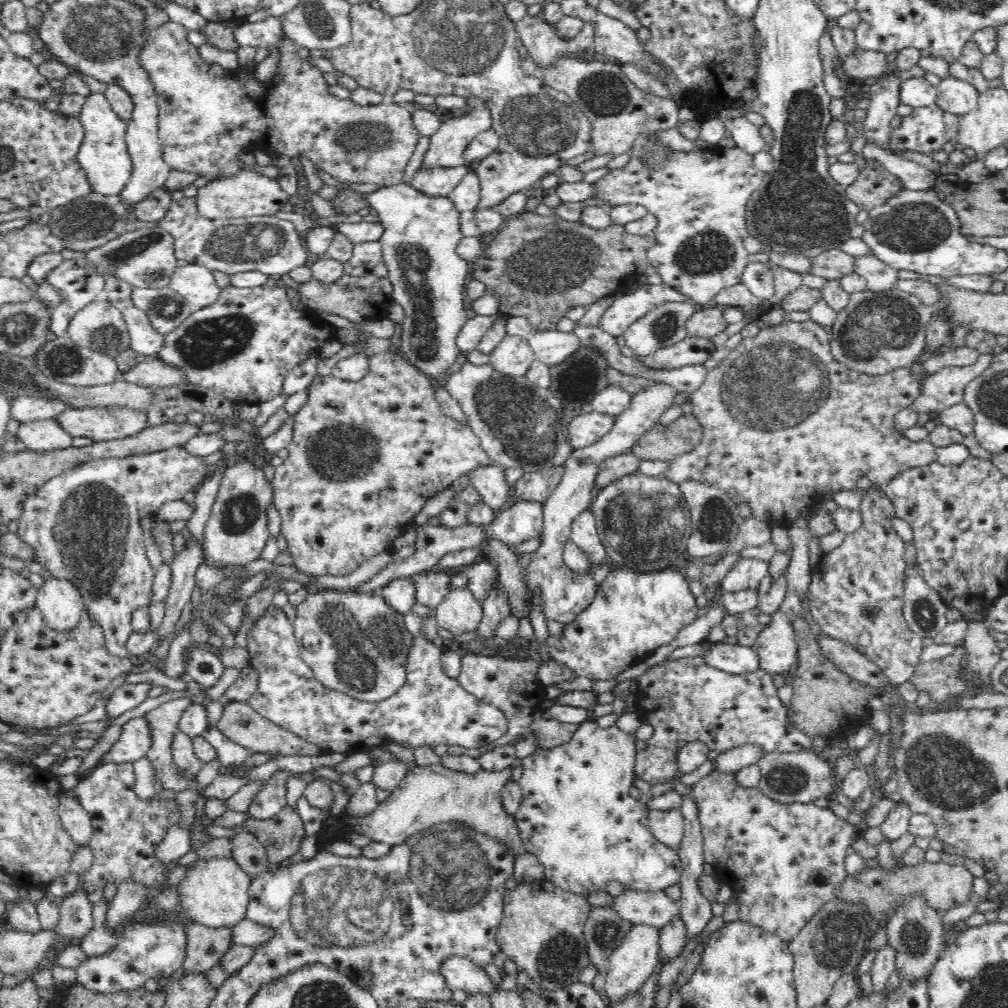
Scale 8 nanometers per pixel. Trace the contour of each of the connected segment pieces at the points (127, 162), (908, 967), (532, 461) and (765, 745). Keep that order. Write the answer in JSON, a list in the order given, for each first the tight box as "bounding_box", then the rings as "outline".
[{"bounding_box":[77,92,133,196],"outline":[[[90,92],[79,119],[83,124],[85,137],[80,145],[77,159],[87,174],[92,191],[105,196],[119,196],[130,181],[133,168],[132,157],[125,139],[128,123],[118,117],[105,93],[98,92]]]},{"bounding_box":[886,894,946,982],"outline":[[[914,894],[886,923],[887,946],[897,952],[895,968],[899,970],[901,980],[915,982],[924,976],[929,976],[929,972],[945,949],[946,926],[940,918],[940,913],[930,908],[923,896]]]},{"bounding_box":[444,358,572,473],"outline":[[[466,358],[462,360],[461,369],[455,373],[450,374],[444,386],[449,390],[452,398],[455,398],[462,407],[464,415],[466,415],[467,425],[478,435],[480,439],[481,448],[487,453],[487,456],[496,465],[500,465],[503,468],[521,468],[525,473],[532,471],[542,471],[547,466],[564,465],[567,458],[572,454],[571,444],[566,443],[567,431],[562,430],[562,402],[560,398],[556,398],[552,391],[536,386],[533,382],[530,382],[525,376],[510,377],[498,372],[490,363],[483,365],[474,365],[470,363]]]},{"bounding_box":[634,653,815,785],"outline":[[[694,653],[690,658],[670,660],[662,666],[648,668],[639,677],[638,686],[640,690],[635,693],[634,713],[642,722],[646,721],[652,726],[654,735],[647,741],[645,750],[637,752],[635,774],[650,785],[672,782],[677,768],[678,741],[703,741],[709,750],[718,753],[728,752],[742,744],[761,746],[763,754],[815,749],[813,740],[790,723],[787,708],[778,697],[778,688],[774,686],[773,676],[760,669],[745,674],[729,674],[709,666],[702,653]]]}]

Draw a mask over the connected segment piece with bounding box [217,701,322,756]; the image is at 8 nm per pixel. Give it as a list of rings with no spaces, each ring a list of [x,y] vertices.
[[[234,701],[223,709],[223,716],[217,723],[218,731],[220,731],[223,736],[226,736],[227,740],[250,749],[252,753],[271,752],[271,754],[281,754],[281,756],[292,756],[293,754],[297,754],[298,756],[316,756],[322,753],[322,750],[315,744],[295,736],[292,732],[258,715],[258,713],[244,701]]]

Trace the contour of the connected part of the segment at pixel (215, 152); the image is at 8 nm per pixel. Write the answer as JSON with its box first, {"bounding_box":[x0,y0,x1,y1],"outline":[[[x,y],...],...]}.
{"bounding_box":[138,21,421,187],"outline":[[[174,21],[151,28],[145,47],[138,55],[139,63],[148,73],[158,95],[159,141],[163,146],[163,159],[173,170],[198,173],[199,177],[211,177],[211,181],[222,180],[248,170],[238,159],[241,150],[253,153],[258,149],[268,155],[278,152],[290,158],[307,156],[316,169],[322,169],[343,184],[368,183],[390,187],[403,182],[406,166],[421,137],[414,127],[412,112],[406,110],[405,104],[386,100],[362,106],[350,98],[340,99],[332,95],[323,72],[308,61],[310,50],[298,46],[285,34],[278,50],[278,70],[270,80],[259,82],[254,77],[254,81],[242,83],[234,72],[220,77],[210,69],[210,65],[199,59],[197,47],[191,45],[185,36],[187,32],[183,24]]]}

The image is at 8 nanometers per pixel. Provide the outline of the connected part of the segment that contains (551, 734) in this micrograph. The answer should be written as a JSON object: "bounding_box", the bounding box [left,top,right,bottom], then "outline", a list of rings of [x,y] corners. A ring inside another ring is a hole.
{"bounding_box":[528,718,581,749],"outline":[[[554,718],[533,721],[528,731],[536,737],[538,745],[542,749],[554,748],[555,746],[566,744],[574,737],[581,724],[565,724]]]}

